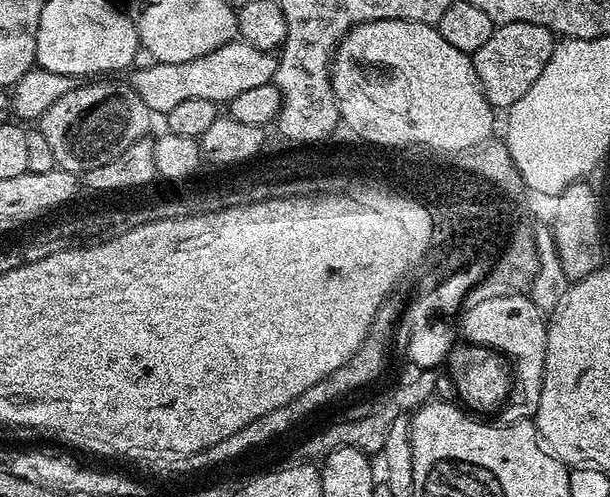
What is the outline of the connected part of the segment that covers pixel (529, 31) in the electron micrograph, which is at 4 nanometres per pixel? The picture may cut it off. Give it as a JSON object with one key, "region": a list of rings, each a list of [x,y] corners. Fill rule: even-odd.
{"region":[[[531,22],[498,25],[495,32],[489,34],[489,42],[485,42],[485,46],[481,46],[481,50],[471,56],[477,78],[481,82],[481,90],[491,107],[506,110],[512,108],[517,98],[525,98],[529,86],[533,86],[541,70],[545,70],[545,62],[549,62],[556,43],[555,33],[545,26],[533,26]]]}

